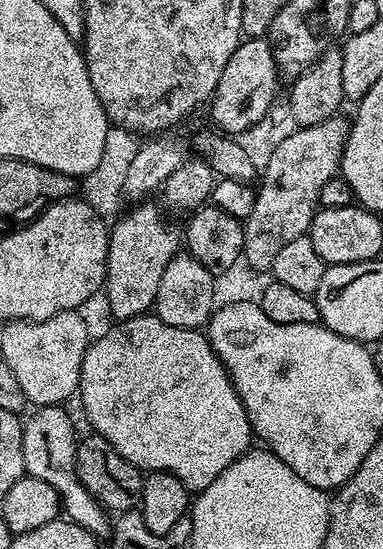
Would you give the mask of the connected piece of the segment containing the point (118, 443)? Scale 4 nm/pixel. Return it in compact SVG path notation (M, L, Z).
M152 312L117 321L106 332L106 336L89 341L88 351L82 360L80 389L78 391L79 398L81 404L84 405L84 414L88 417L89 424L92 425L91 429L106 440L110 440L110 444L114 448L114 452L118 452L118 456L130 460L130 464L134 464L142 472L173 474L178 480L182 480L182 484L189 492L199 492L205 490L210 484L214 484L214 480L218 480L220 473L234 459L247 454L254 446L252 425L248 419L246 408L242 404L238 392L232 386L226 368L220 363L219 356L212 351L212 346L208 342L207 333L201 332L200 330L174 328L160 318L157 318L155 313Z

